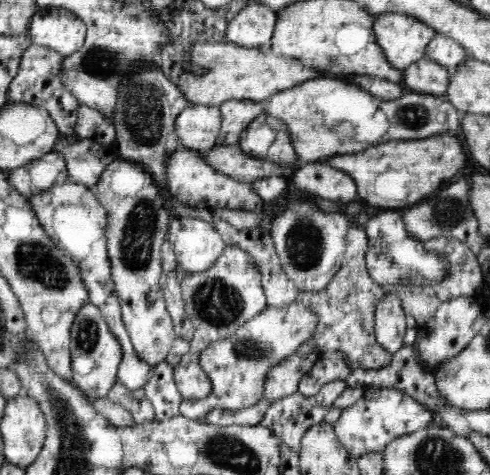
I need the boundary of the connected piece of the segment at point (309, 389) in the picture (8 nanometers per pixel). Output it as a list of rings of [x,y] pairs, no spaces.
[[[336,351],[321,353],[317,364],[300,379],[298,391],[307,397],[314,397],[323,384],[335,380],[346,381],[351,371],[344,363],[342,354]]]

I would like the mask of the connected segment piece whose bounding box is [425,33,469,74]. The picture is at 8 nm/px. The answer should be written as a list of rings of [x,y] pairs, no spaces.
[[[436,33],[431,37],[425,48],[425,56],[447,68],[448,74],[469,57],[465,48],[458,44],[457,40],[451,39],[442,33]]]

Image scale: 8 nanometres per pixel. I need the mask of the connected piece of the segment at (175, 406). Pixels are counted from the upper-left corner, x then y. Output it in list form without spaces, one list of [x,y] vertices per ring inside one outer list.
[[[166,362],[154,367],[150,381],[145,384],[145,397],[154,407],[154,420],[166,420],[180,415],[183,398],[173,377],[173,368]]]

